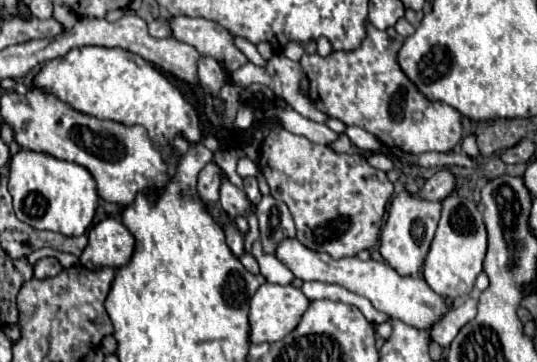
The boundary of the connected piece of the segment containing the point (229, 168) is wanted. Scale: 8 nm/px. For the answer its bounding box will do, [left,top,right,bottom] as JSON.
[214,150,243,189]

